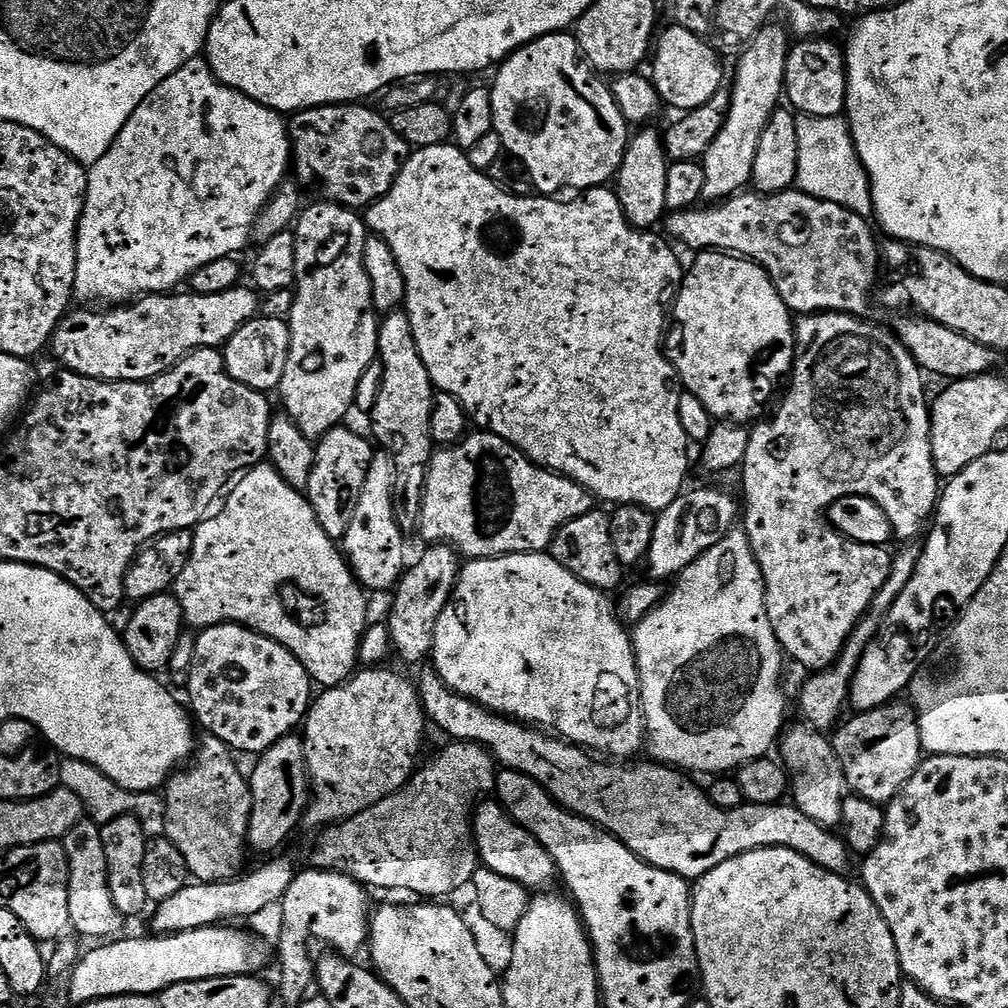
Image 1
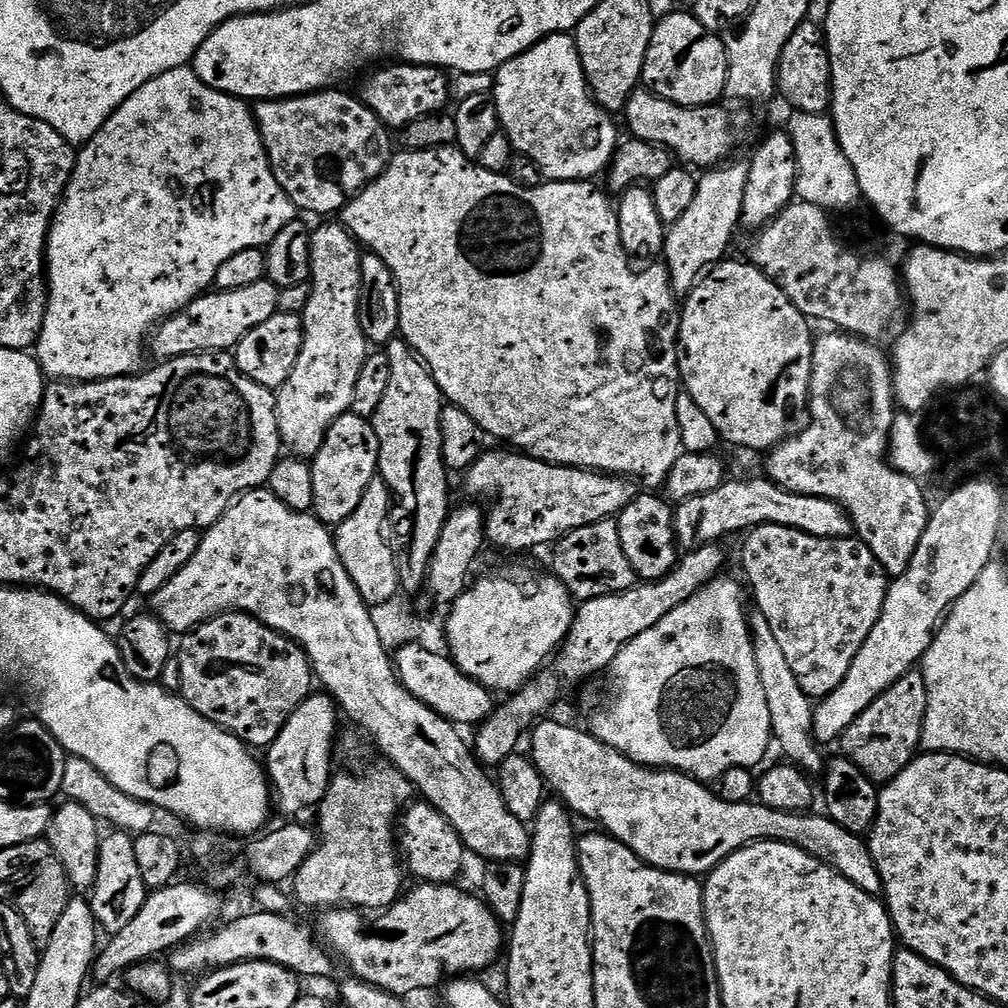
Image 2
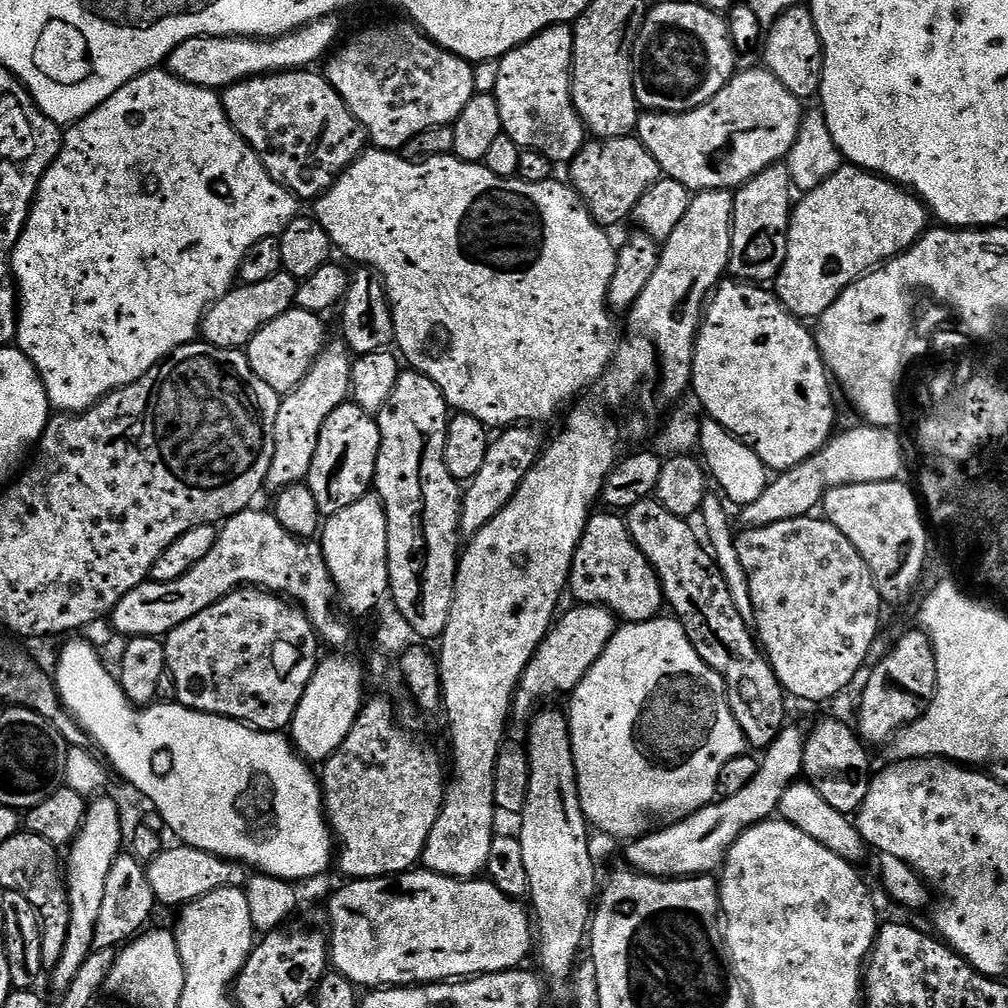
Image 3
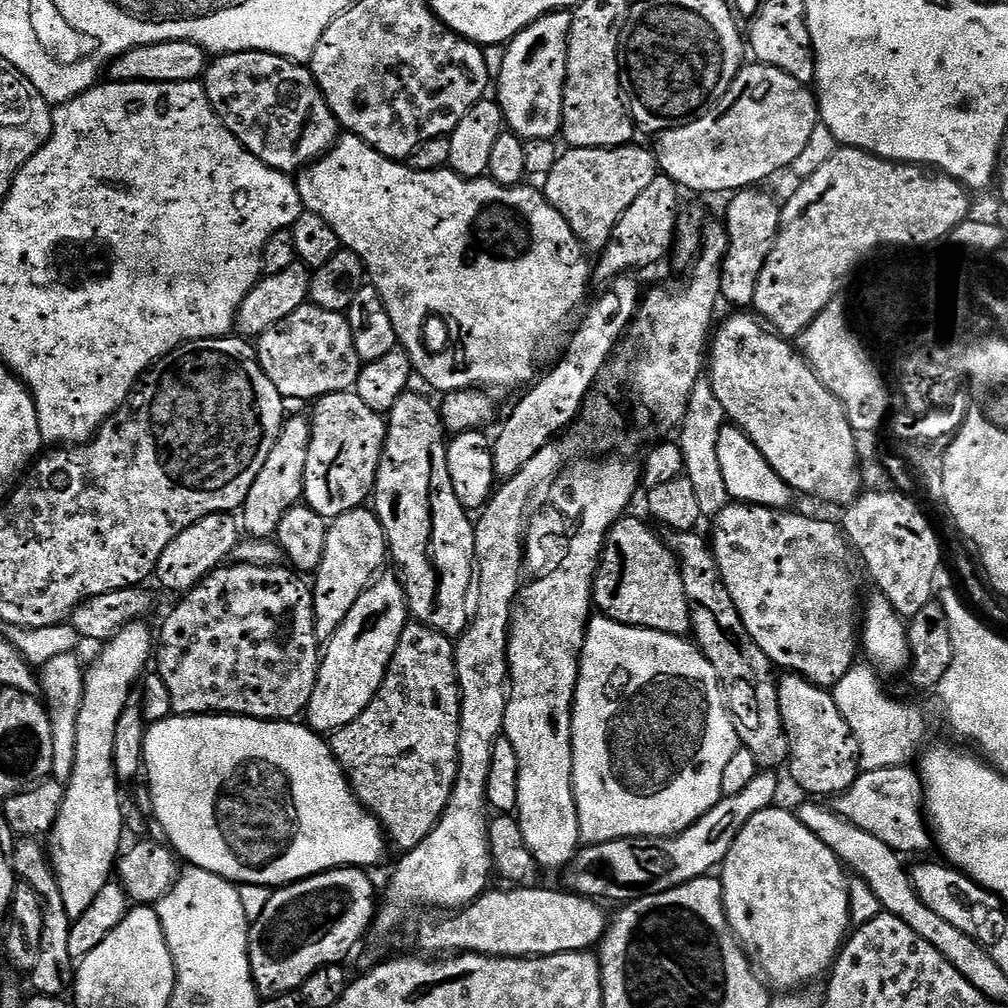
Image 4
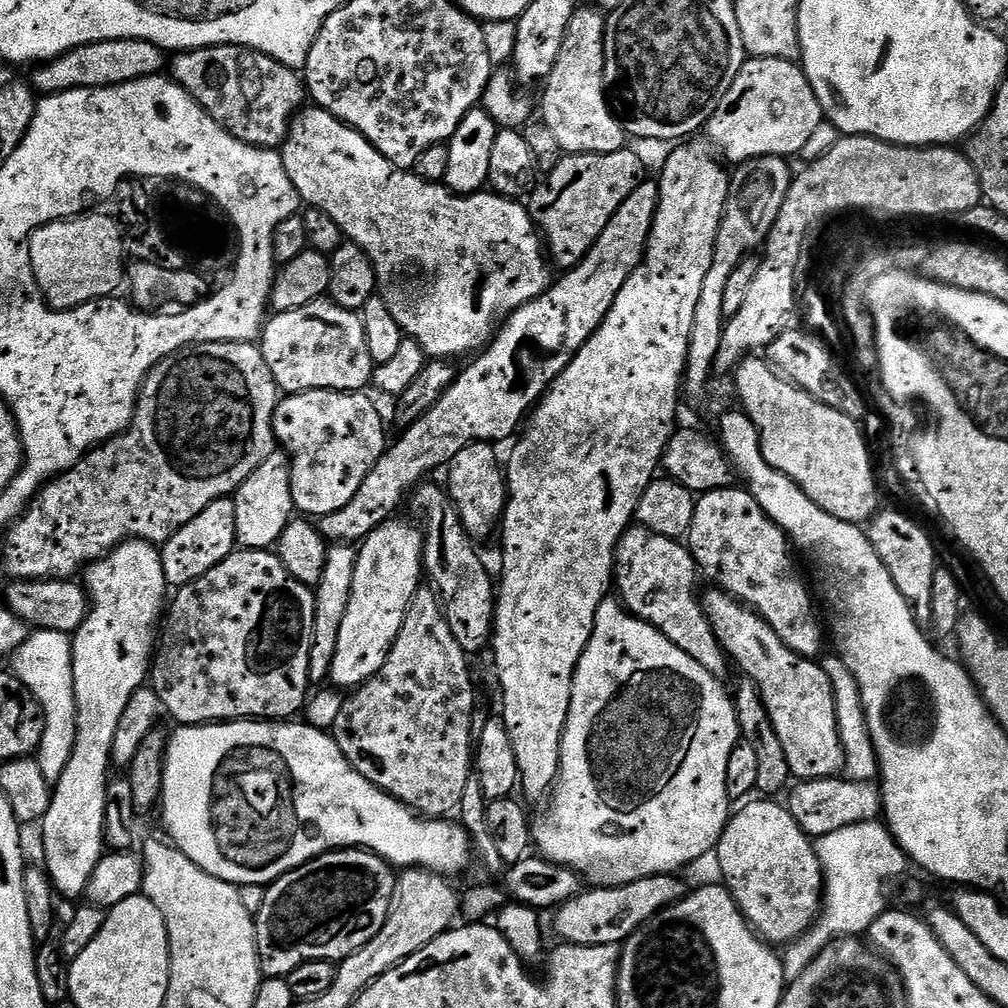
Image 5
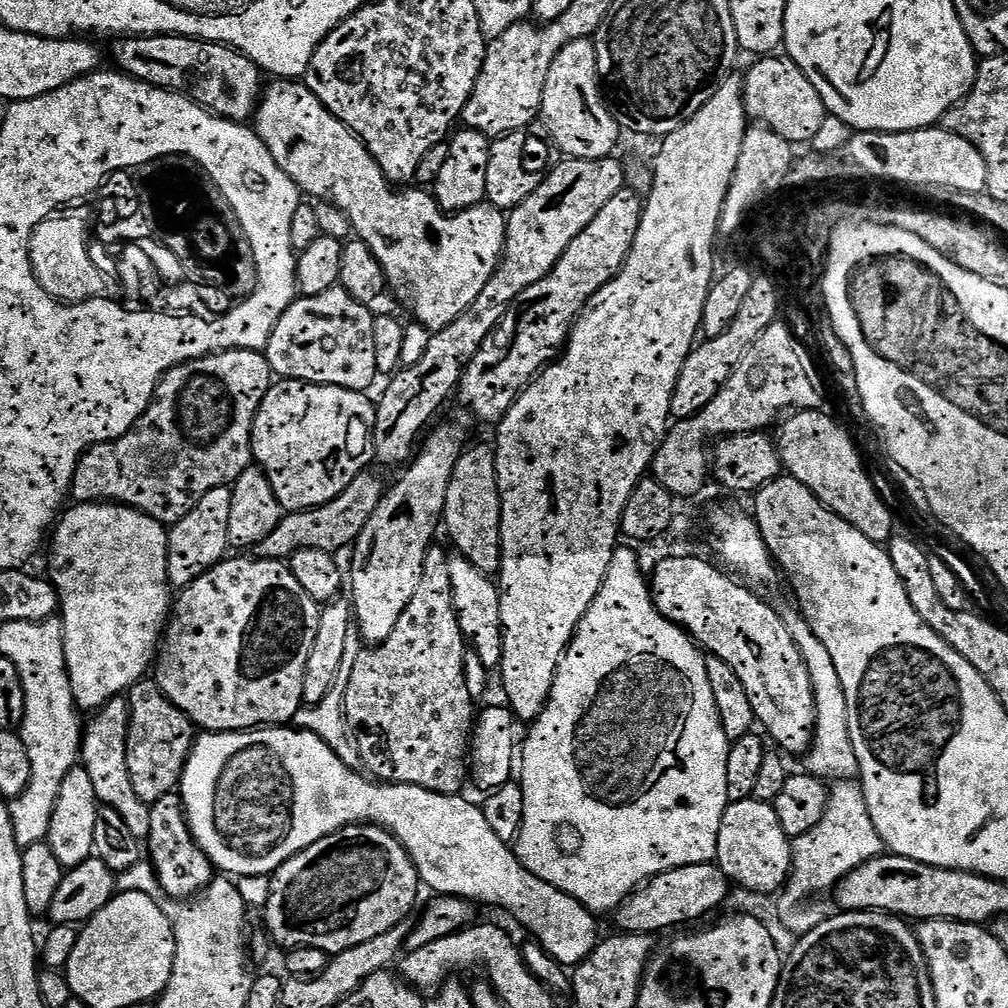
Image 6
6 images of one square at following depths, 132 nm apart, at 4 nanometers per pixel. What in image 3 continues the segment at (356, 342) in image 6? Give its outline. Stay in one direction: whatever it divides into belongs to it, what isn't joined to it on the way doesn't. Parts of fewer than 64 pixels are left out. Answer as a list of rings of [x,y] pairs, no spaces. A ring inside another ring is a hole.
[[[293,306],[286,314],[274,318],[274,322],[262,326],[246,349],[250,370],[254,370],[270,390],[281,394],[295,390],[329,343],[328,328],[320,320],[323,319],[317,313]]]

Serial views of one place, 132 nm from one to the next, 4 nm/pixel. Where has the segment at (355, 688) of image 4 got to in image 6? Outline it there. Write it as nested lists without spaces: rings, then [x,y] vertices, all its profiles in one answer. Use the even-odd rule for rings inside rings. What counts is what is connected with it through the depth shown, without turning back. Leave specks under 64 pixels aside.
[[[440,428],[430,436],[423,441],[411,463],[401,471],[405,472],[401,474],[400,481],[385,491],[370,522],[366,522],[351,549],[350,599],[354,624],[361,641],[368,646],[390,638],[390,630],[398,626],[402,610],[410,598],[414,598],[414,590],[418,590],[426,554],[434,544],[432,535],[444,515],[446,490],[452,485],[456,464],[466,448],[464,436],[456,428]]]

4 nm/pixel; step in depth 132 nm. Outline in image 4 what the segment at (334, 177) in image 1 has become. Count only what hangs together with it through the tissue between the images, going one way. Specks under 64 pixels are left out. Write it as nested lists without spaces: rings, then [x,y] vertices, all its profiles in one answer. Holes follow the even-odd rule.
[[[225,52],[217,55],[204,70],[202,83],[214,114],[238,138],[240,145],[254,158],[279,172],[299,173],[313,160],[329,152],[342,129],[330,110],[322,90],[316,85],[311,67],[297,64],[269,52]]]

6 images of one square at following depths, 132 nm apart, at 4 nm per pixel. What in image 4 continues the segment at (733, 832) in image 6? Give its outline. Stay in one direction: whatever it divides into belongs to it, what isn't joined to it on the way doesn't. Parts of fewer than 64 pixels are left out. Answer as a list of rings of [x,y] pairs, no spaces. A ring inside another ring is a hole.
[[[780,807],[762,810],[742,826],[719,869],[718,879],[724,886],[728,925],[740,947],[773,985],[776,983],[780,990],[798,990],[794,988],[823,977],[844,947],[852,924],[850,880],[844,877],[845,865],[813,832],[806,830],[799,815]]]

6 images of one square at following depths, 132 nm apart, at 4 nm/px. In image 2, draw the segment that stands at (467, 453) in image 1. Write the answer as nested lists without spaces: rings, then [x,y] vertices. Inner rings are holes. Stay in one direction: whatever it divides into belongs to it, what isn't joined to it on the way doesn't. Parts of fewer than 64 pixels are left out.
[[[516,450],[488,451],[481,451],[480,457],[466,473],[468,492],[477,496],[472,497],[477,501],[485,500],[480,502],[486,505],[487,543],[497,544],[508,552],[528,552],[539,544],[551,545],[568,532],[615,517],[638,495],[637,481],[627,476],[613,476],[583,468],[565,468],[562,464],[547,464],[544,460],[535,460],[534,457]]]

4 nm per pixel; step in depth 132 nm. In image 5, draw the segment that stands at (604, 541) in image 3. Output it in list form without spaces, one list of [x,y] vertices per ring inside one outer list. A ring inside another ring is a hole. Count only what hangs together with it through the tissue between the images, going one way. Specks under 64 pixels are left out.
[[[629,527],[616,547],[614,588],[618,599],[633,616],[645,620],[670,638],[678,650],[690,654],[702,670],[717,678],[724,678],[730,669],[730,657],[718,642],[704,613],[701,597],[696,596],[698,569],[692,553],[680,540],[654,534],[648,528]]]

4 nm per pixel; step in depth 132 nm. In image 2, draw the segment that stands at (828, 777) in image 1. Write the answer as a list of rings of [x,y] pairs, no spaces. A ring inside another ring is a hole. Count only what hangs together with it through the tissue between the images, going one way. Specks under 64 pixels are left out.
[[[760,611],[751,613],[750,627],[752,645],[754,646],[754,662],[758,662],[758,682],[762,682],[762,691],[766,694],[766,706],[770,706],[770,722],[775,743],[780,743],[784,751],[783,759],[791,762],[805,774],[823,773],[826,768],[826,756],[823,756],[816,740],[812,737],[813,701],[798,686],[798,678],[794,678],[794,670],[790,670],[786,662],[786,654],[781,644],[774,638],[774,630],[770,630],[770,622]]]

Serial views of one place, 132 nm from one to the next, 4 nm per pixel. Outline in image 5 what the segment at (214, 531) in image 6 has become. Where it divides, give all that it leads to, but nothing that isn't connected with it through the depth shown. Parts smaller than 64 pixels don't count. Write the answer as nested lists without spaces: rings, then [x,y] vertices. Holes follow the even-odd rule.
[[[232,498],[216,500],[210,506],[206,506],[206,510],[198,514],[198,518],[186,522],[186,526],[179,528],[160,548],[162,570],[173,589],[185,588],[190,582],[202,578],[202,574],[214,570],[218,562],[226,559],[231,552],[237,551],[235,505],[236,501]]]

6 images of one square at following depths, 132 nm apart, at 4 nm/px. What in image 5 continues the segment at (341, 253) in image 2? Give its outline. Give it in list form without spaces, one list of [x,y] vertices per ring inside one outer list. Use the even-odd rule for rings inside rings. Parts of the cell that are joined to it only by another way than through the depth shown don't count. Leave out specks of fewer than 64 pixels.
[[[277,450],[242,482],[242,486],[234,493],[236,505],[234,506],[234,522],[236,523],[236,543],[244,550],[268,550],[280,540],[282,530],[294,519],[294,509],[296,503],[292,497],[292,466],[283,451]]]

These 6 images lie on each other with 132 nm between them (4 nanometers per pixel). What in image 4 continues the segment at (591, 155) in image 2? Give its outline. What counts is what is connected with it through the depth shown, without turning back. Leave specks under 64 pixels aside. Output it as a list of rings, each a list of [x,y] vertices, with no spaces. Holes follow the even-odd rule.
[[[561,10],[547,12],[538,17],[530,26],[526,26],[505,47],[505,61],[502,74],[494,80],[495,99],[504,115],[504,123],[515,132],[521,140],[551,140],[562,132],[562,98],[566,82],[566,62],[568,61],[568,35],[572,25],[572,12]]]

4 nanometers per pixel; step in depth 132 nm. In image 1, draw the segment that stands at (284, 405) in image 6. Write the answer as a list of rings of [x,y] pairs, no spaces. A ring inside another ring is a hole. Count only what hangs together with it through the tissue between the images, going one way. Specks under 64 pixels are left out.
[[[341,426],[331,428],[316,444],[314,474],[310,474],[306,495],[312,504],[316,521],[322,526],[322,530],[326,530],[330,539],[337,542],[343,541],[346,530],[350,530],[354,510],[358,510],[362,486],[366,486],[366,474],[370,470],[374,447],[372,448],[373,441],[365,436],[351,432],[348,426]]]

